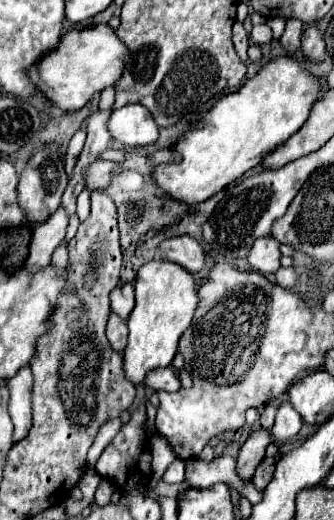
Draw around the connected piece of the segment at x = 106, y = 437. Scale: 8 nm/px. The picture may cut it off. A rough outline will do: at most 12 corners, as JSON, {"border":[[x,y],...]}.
{"border":[[119,418],[104,423],[87,453],[95,467],[101,453],[120,431]]}

